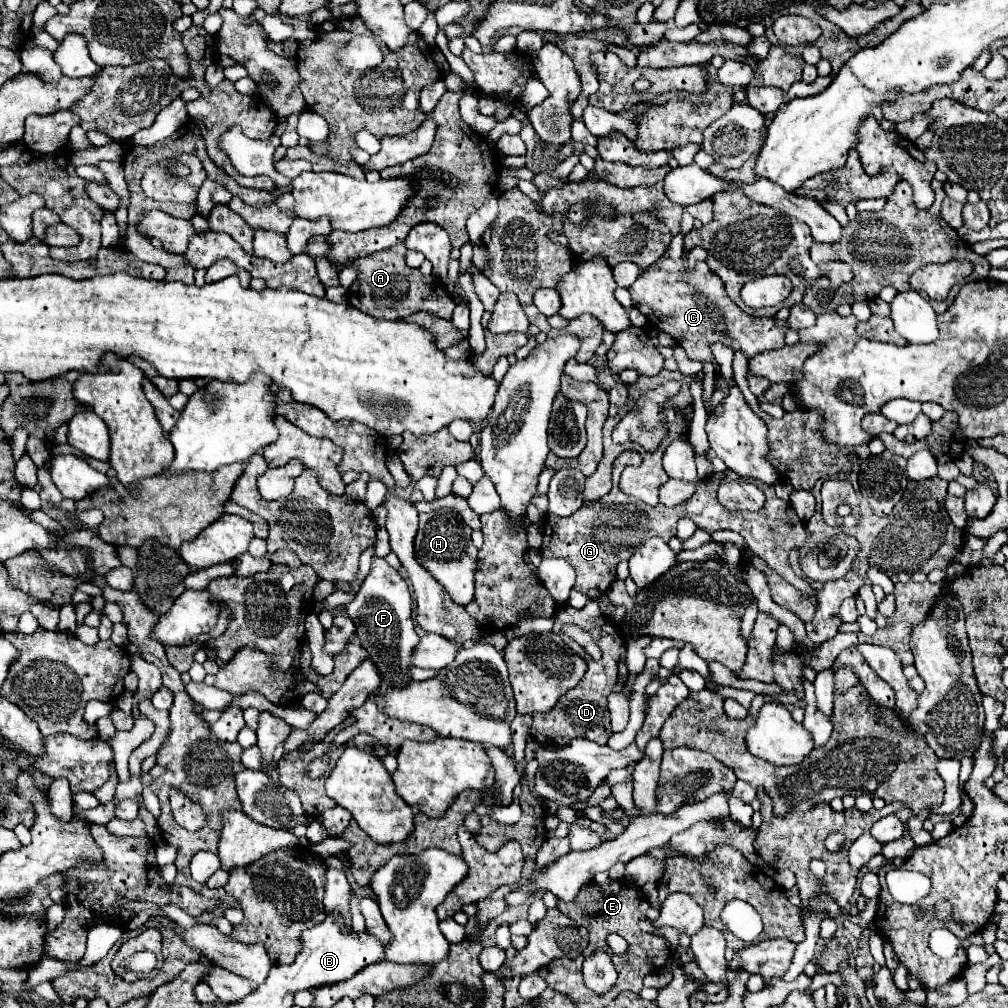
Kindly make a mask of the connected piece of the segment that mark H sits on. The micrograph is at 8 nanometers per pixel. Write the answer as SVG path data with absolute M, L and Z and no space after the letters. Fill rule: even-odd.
M435 510L427 514L419 514L419 530L415 538L415 554L421 566L445 586L451 598L465 606L473 600L473 582L477 570L477 548L471 544L471 528L463 522L463 518L453 510Z

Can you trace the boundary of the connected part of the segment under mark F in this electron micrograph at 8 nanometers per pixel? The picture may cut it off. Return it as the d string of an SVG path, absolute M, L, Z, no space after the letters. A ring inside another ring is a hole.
M373 558L371 572L355 598L345 606L347 616L355 622L357 638L367 650L371 662L377 666L381 680L389 688L405 688L413 682L411 660L419 644L415 624L411 620L411 594L407 582L383 558Z

